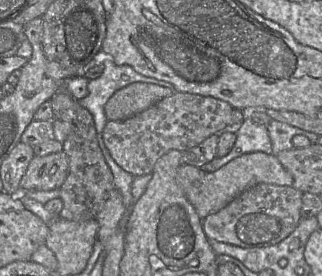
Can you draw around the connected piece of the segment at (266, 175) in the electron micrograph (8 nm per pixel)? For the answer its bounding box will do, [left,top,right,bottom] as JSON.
[177,152,293,219]

